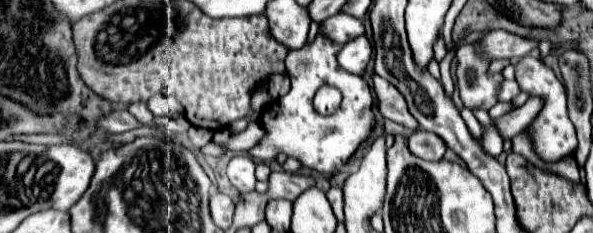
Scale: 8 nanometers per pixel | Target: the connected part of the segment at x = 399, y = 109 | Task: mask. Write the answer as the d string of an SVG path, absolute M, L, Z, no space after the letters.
M376 73L372 75L374 81L374 93L376 93L376 101L378 101L378 111L382 113L382 117L392 119L408 129L416 129L418 123L416 119L410 115L406 101L402 97L402 93L388 81L384 81L382 77L378 77Z

